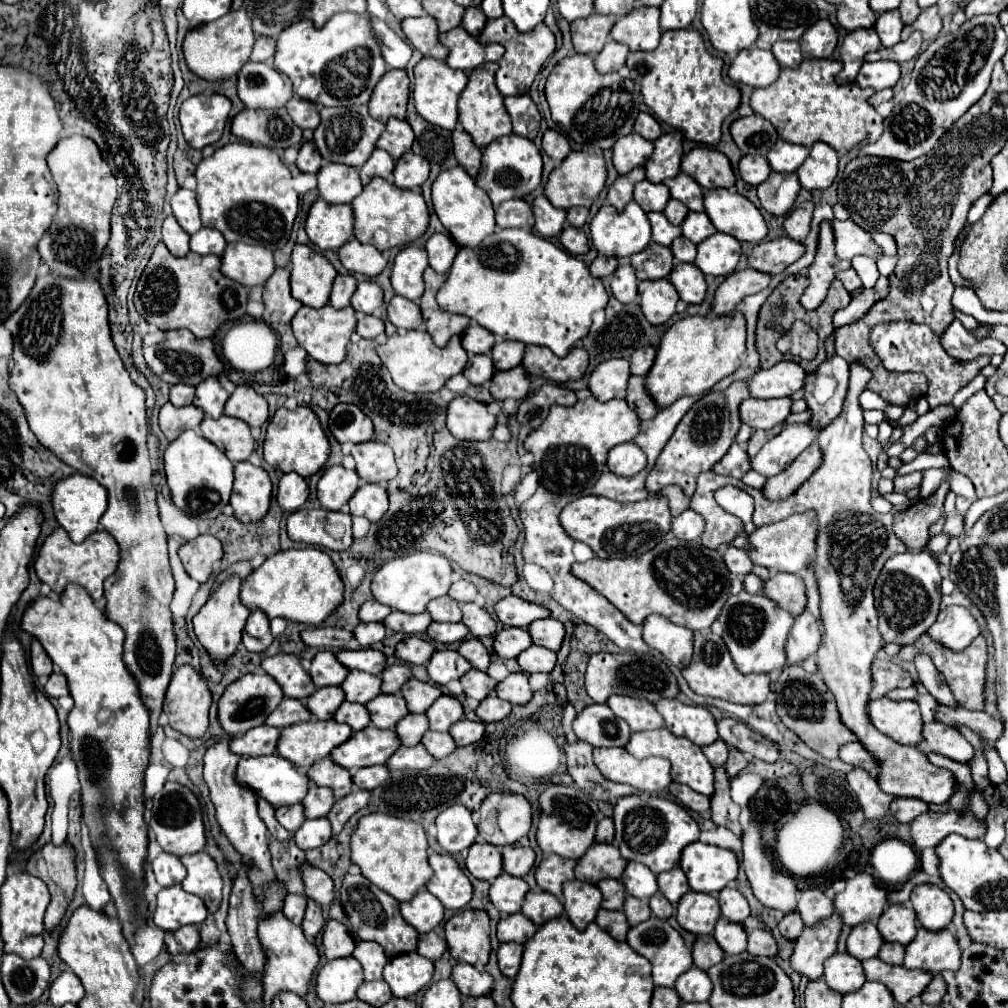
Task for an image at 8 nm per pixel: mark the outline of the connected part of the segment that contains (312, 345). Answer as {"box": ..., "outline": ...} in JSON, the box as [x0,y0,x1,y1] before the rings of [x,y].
{"box":[292,305,356,363],"outline":[[[302,305],[296,315],[292,317],[292,331],[294,337],[298,339],[298,345],[302,349],[306,349],[306,353],[320,361],[320,363],[342,363],[346,357],[346,345],[350,341],[350,335],[356,327],[356,313],[352,307],[344,307],[344,309],[334,309],[332,305],[324,305],[320,309],[314,307],[306,307]]]}

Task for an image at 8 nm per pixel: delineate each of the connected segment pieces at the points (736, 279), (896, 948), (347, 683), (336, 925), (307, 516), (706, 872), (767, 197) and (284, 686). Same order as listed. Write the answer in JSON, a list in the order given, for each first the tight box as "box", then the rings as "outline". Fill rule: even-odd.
[{"box":[712,267,770,315],"outline":[[[750,267],[744,271],[734,271],[728,275],[714,293],[712,313],[714,315],[730,315],[734,307],[748,295],[754,295],[768,287],[770,275],[760,275],[760,271],[752,271]]]},{"box":[878,943,904,965],"outline":[[[884,943],[878,957],[884,961],[884,963],[890,963],[890,965],[902,965],[902,959],[904,959],[904,947],[900,943]]]},{"box":[340,669,380,703],"outline":[[[352,669],[352,671],[348,671],[348,675],[340,687],[344,691],[346,701],[368,703],[370,699],[374,699],[380,693],[380,677]]]},{"box":[324,921,354,959],"outline":[[[328,921],[326,929],[324,929],[324,955],[328,959],[336,959],[336,957],[348,957],[354,951],[354,939],[350,937],[346,925],[342,925],[340,921]]]},{"box":[288,509,352,551],"outline":[[[298,509],[288,517],[288,535],[308,545],[346,551],[352,545],[352,515],[348,511]]]},{"box":[680,841,738,894],"outline":[[[700,841],[688,845],[682,851],[682,859],[680,859],[680,869],[686,873],[688,877],[688,885],[690,889],[696,892],[717,894],[730,881],[736,879],[738,875],[738,859],[732,851],[722,849],[722,847],[714,847],[714,845],[704,845]]]},{"box":[758,173,800,215],"outline":[[[772,173],[764,183],[758,185],[760,205],[772,215],[786,215],[800,191],[798,177],[792,175],[776,175]]]},{"box":[262,653,316,701],"outline":[[[278,653],[274,657],[266,657],[262,661],[262,669],[276,679],[284,697],[304,701],[316,689],[312,679],[308,679],[308,673],[302,669],[300,657],[296,655]]]}]

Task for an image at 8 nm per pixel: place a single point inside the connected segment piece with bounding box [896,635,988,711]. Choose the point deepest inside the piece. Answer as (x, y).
(964, 671)

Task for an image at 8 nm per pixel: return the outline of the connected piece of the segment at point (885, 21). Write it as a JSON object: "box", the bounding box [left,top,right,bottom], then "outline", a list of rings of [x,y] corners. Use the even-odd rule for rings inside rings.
{"box":[874,11,902,47],"outline":[[[886,11],[878,17],[874,29],[876,33],[880,35],[880,41],[882,41],[882,47],[892,47],[900,41],[900,33],[902,33],[902,19],[900,19],[900,11]]]}

